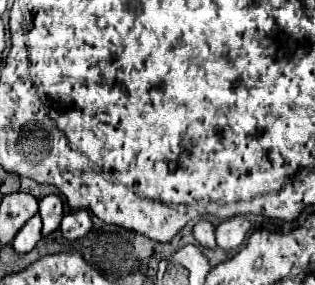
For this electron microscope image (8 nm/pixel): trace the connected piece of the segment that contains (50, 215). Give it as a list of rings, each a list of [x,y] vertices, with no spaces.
[[[48,195],[40,201],[40,215],[42,215],[42,235],[48,235],[52,233],[54,229],[60,227],[60,221],[64,217],[64,211],[62,211],[62,199],[58,195]]]

